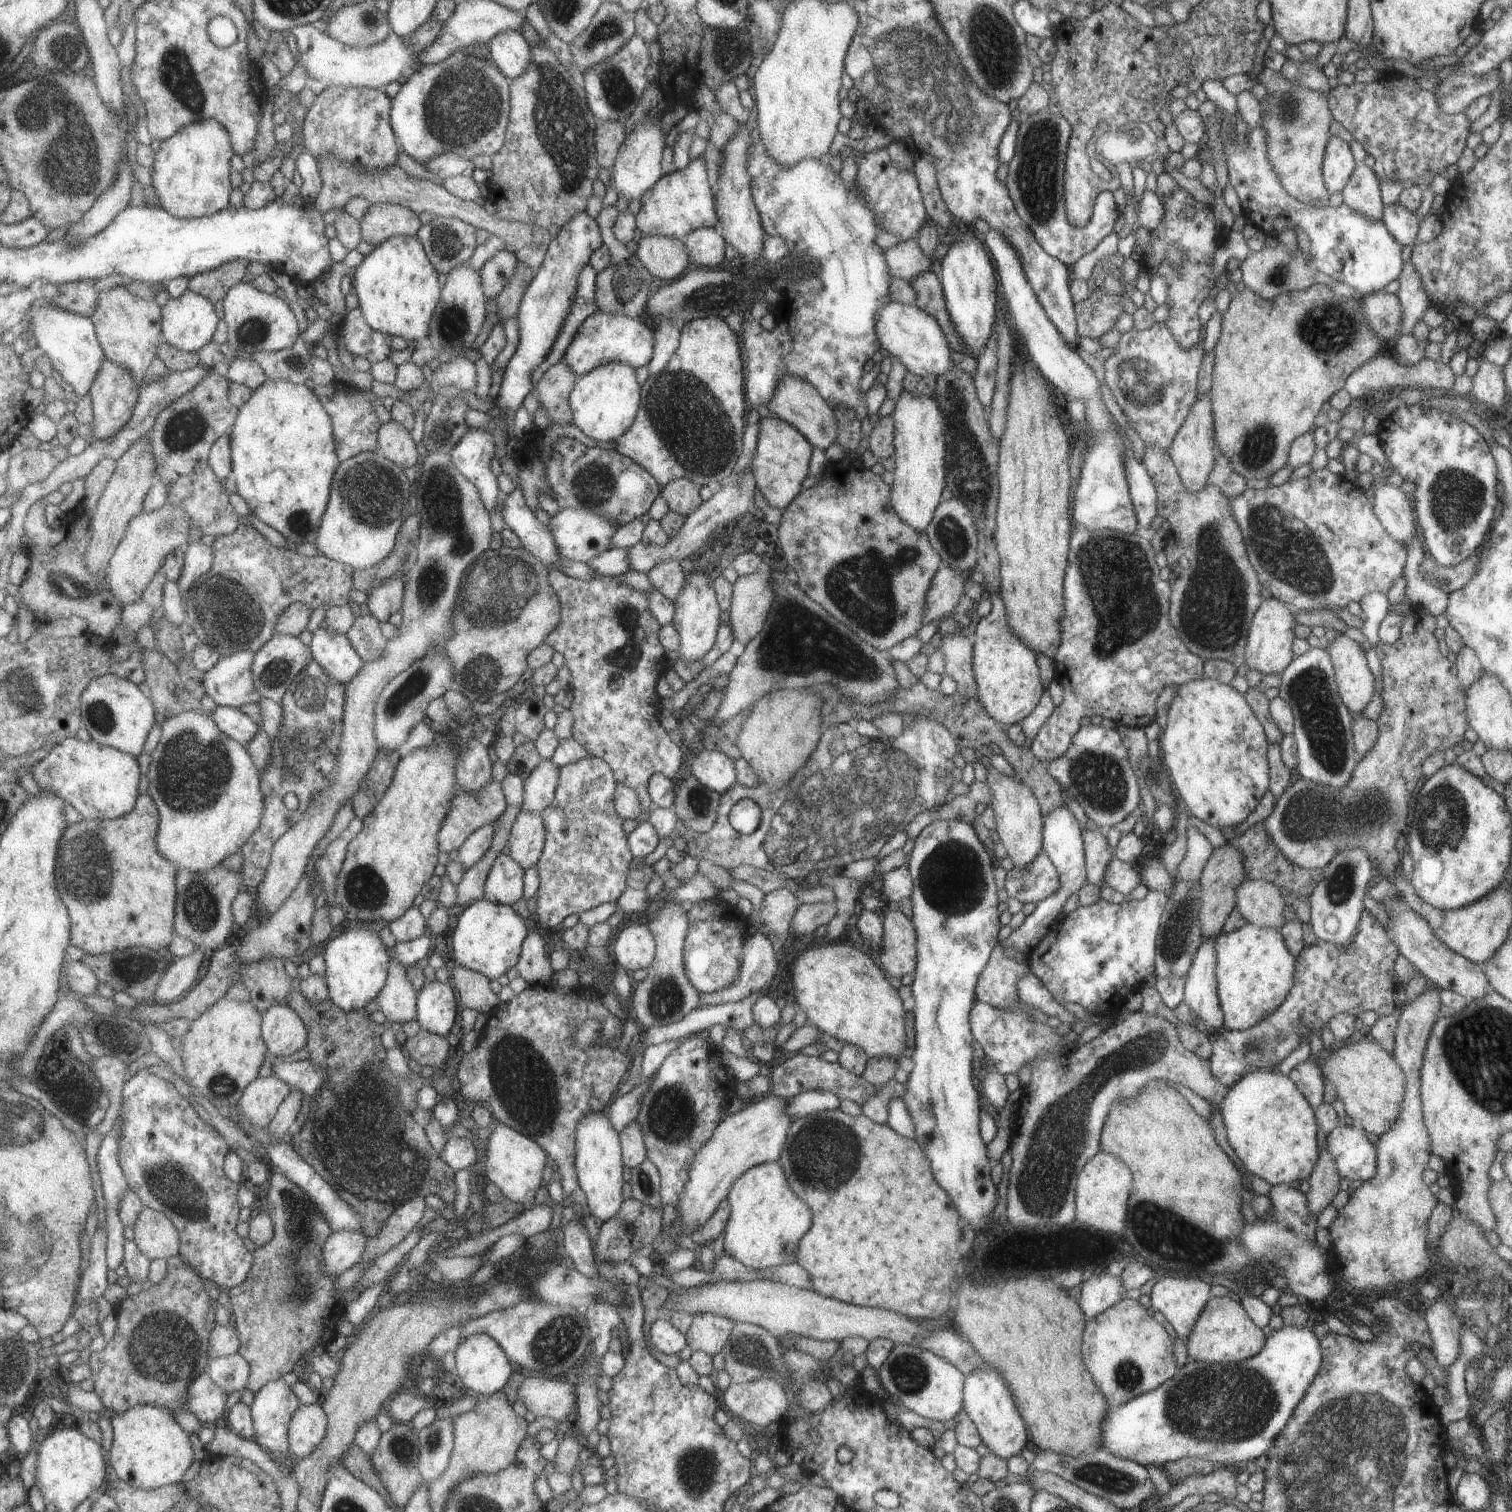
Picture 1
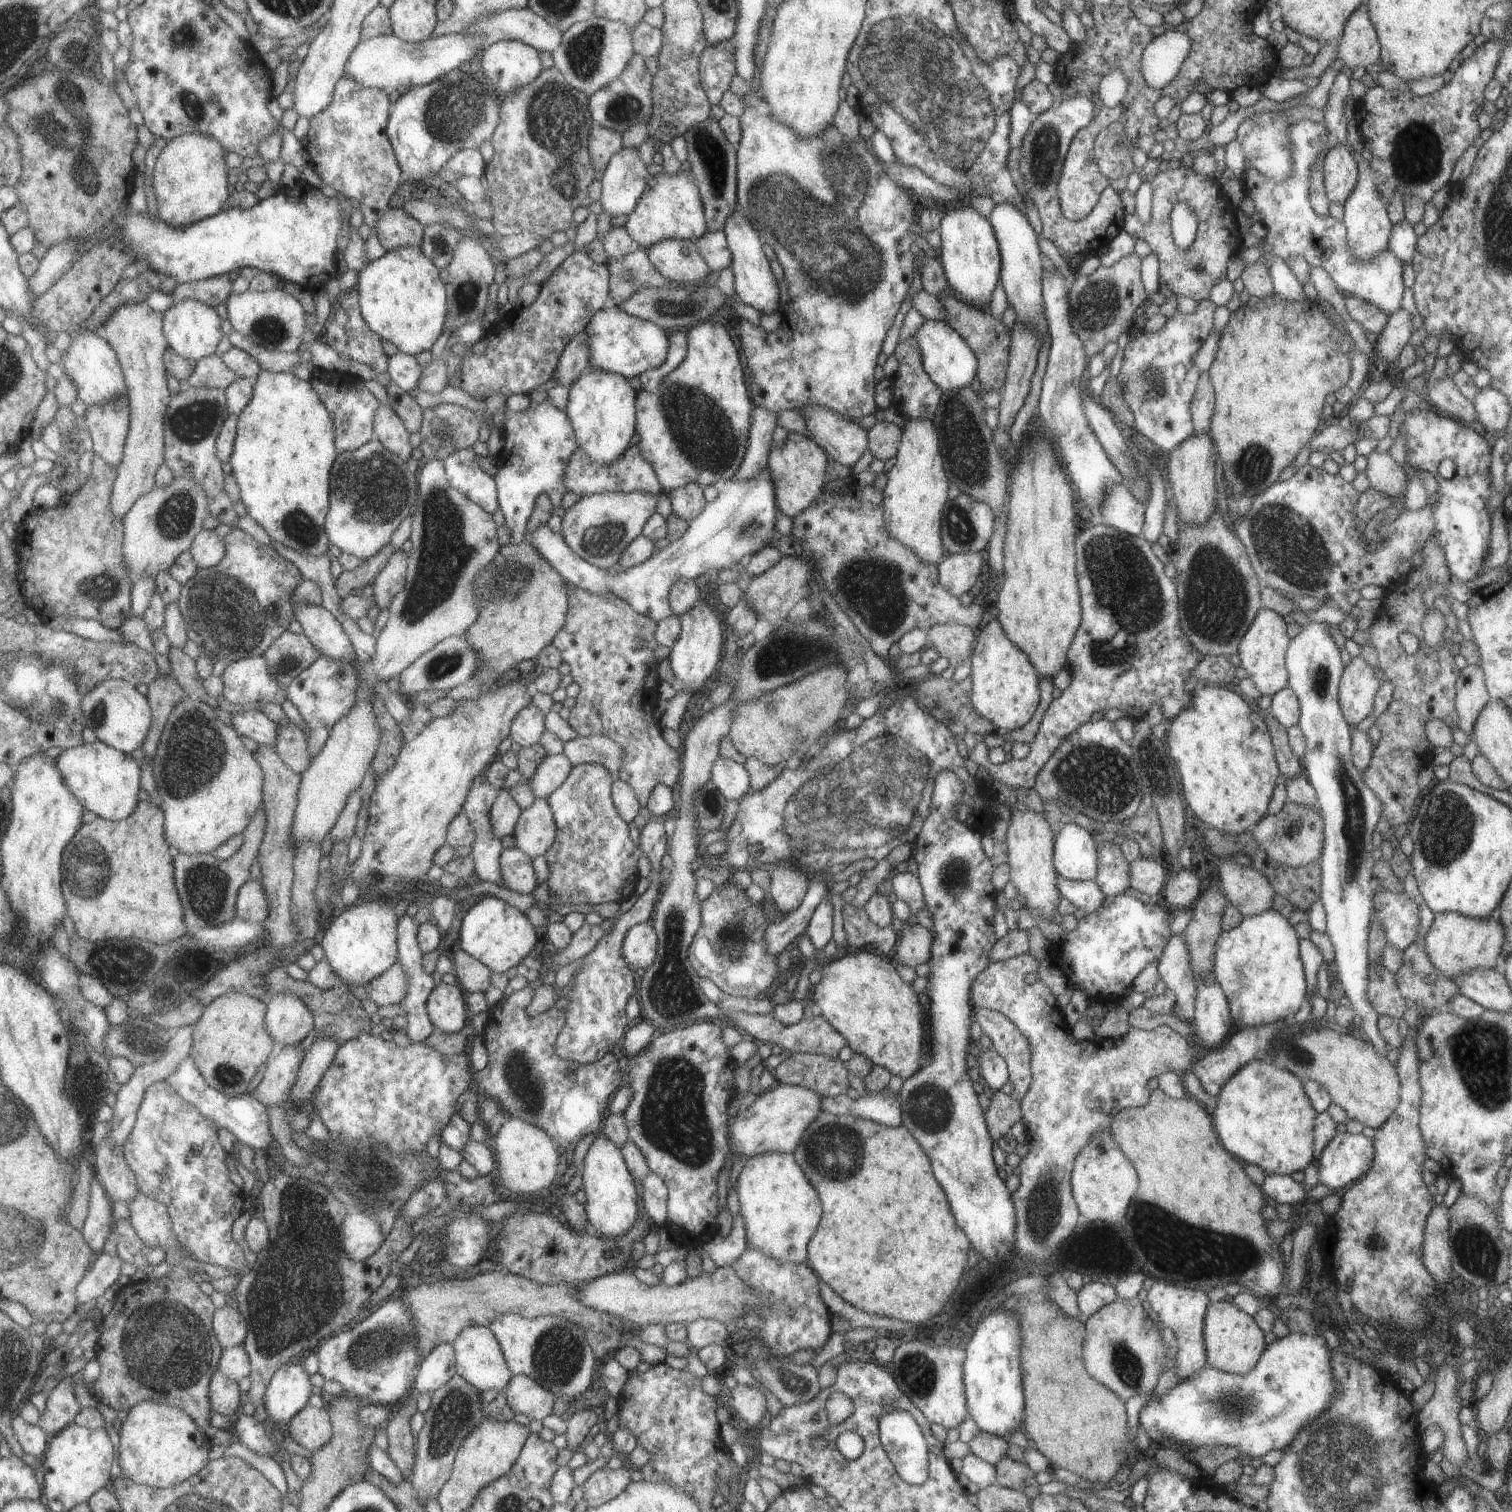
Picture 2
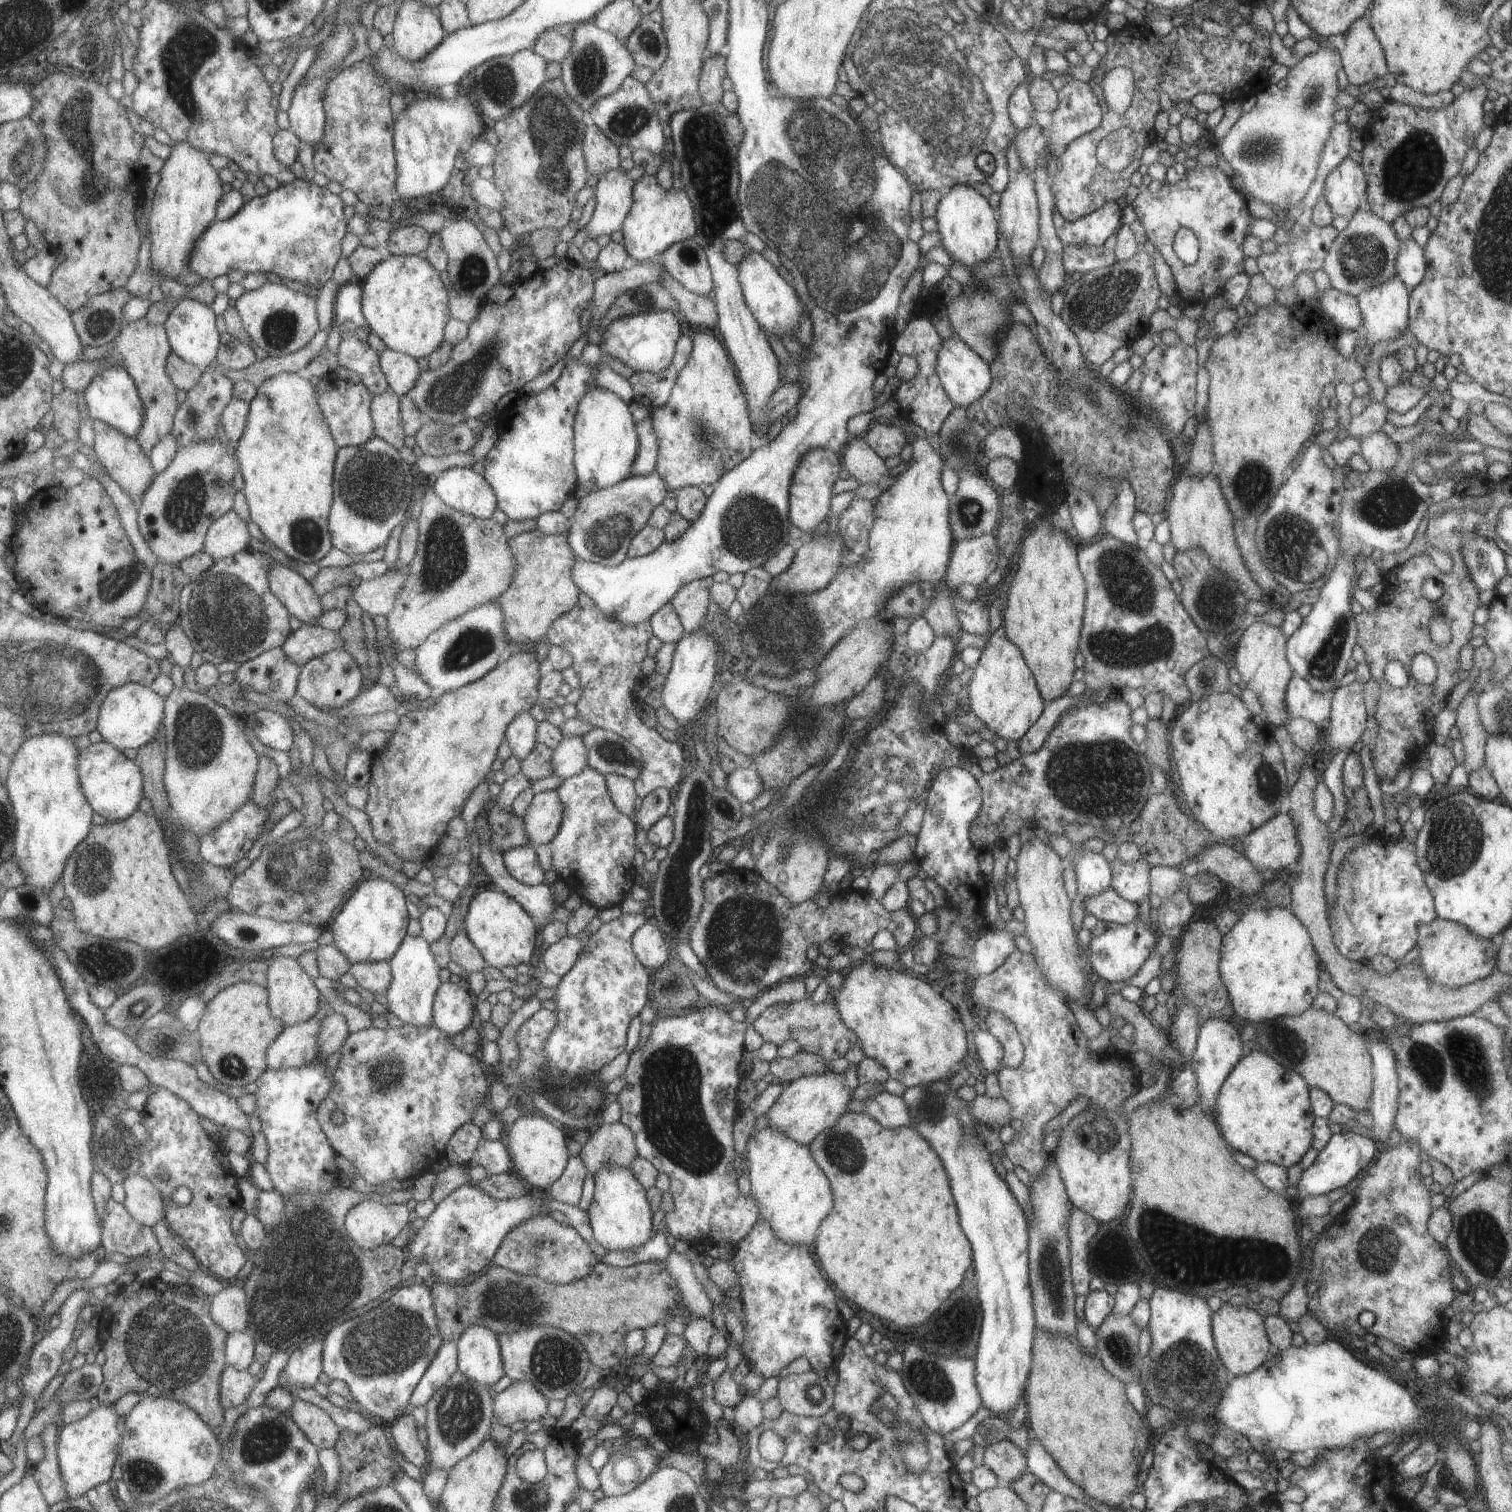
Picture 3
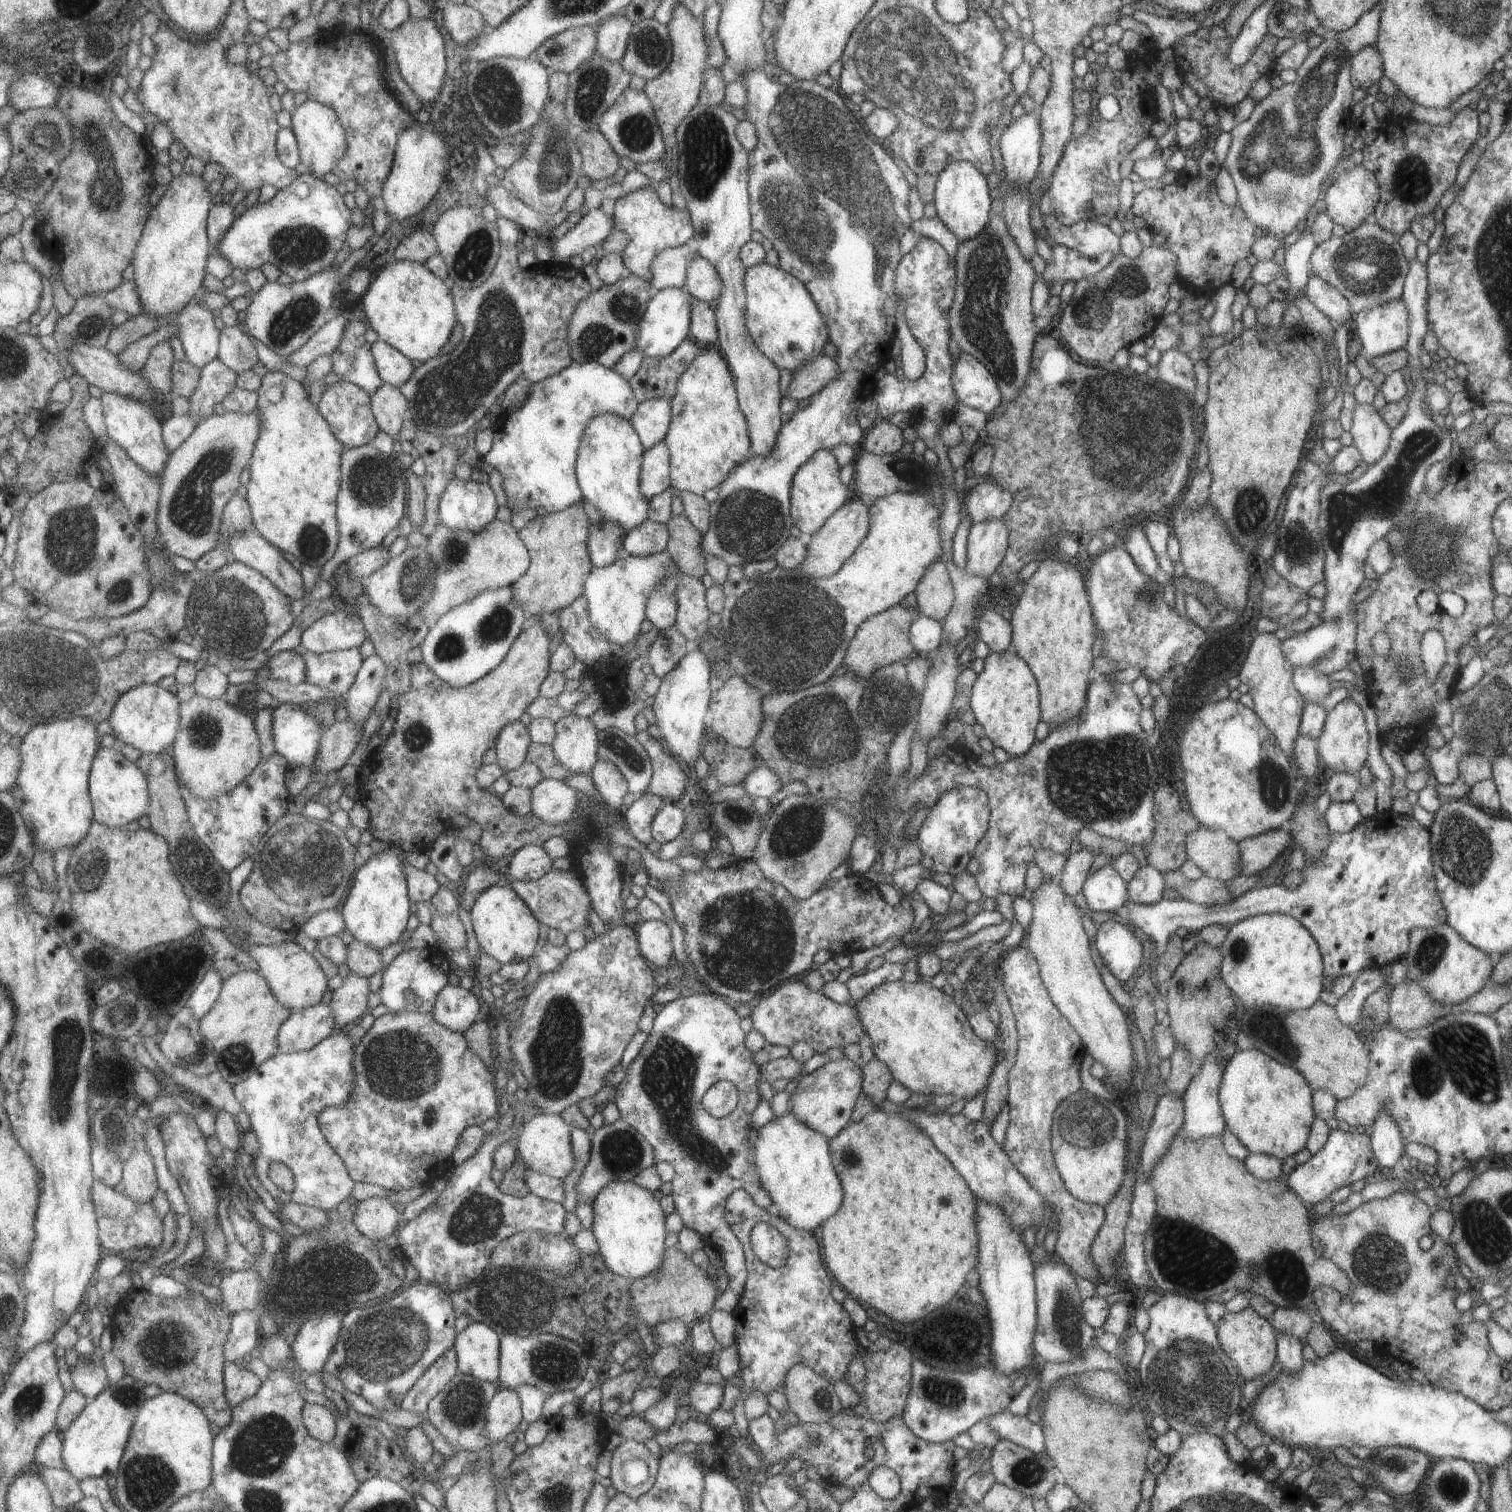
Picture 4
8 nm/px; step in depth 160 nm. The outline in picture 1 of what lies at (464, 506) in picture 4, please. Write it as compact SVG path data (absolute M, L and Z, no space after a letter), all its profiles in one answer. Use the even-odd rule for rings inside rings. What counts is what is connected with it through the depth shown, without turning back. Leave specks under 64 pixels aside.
M471 428L461 442L450 452L455 466L480 490L483 503L489 510L497 502L497 482L489 470L495 456L493 431Z

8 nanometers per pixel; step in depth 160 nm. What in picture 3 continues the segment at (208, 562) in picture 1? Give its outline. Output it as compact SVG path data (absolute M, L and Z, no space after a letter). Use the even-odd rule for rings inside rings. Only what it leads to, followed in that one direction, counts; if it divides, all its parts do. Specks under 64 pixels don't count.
M230 510L224 517L216 520L205 541L204 550L216 561L235 556L242 550L250 550L247 522L235 510Z

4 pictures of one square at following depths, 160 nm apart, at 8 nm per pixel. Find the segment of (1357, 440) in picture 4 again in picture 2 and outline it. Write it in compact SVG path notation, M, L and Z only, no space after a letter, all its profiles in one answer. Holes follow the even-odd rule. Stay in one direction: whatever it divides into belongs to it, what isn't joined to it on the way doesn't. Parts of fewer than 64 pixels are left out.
M1371 452L1367 457L1365 476L1370 487L1379 492L1391 502L1390 506L1402 513L1404 495L1406 492L1407 471L1404 466L1399 467L1389 456L1388 452Z

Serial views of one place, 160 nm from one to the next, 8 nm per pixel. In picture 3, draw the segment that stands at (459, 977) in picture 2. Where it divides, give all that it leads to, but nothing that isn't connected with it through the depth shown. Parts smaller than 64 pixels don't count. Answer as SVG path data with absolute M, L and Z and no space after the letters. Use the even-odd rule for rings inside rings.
M466 931L453 936L449 946L451 959L469 975L481 973L487 964L481 951L473 944Z

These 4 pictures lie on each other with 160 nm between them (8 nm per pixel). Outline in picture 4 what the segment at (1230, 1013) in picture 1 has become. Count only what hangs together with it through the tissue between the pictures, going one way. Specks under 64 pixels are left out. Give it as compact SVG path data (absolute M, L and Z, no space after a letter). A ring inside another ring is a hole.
M1259 914L1230 926L1219 948L1223 983L1242 1001L1244 1007L1270 1005L1285 1011L1305 1010L1319 998L1323 988L1322 961L1311 934L1295 919L1283 914Z

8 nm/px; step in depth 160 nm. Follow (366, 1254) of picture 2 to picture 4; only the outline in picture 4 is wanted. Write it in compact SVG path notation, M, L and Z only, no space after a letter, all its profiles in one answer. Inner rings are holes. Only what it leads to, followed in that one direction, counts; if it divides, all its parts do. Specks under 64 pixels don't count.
M379 1196L371 1197L359 1203L356 1210L356 1224L359 1230L368 1238L375 1241L383 1241L383 1238L396 1235L402 1227L401 1207L395 1205L389 1198Z

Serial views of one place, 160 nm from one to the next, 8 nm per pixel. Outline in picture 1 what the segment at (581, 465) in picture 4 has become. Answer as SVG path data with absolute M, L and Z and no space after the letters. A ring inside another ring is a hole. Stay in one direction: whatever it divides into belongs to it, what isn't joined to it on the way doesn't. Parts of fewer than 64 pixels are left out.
M621 361L600 364L575 379L568 394L568 405L572 412L572 422L587 438L594 441L612 441L631 426L640 401L640 386L635 379L635 369Z

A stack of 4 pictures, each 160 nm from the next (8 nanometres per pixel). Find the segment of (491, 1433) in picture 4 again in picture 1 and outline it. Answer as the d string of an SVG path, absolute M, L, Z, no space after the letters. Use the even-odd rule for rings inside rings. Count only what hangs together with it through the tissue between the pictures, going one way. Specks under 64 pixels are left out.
M525 1376L516 1396L535 1417L547 1416L560 1423L576 1414L574 1385L568 1377Z

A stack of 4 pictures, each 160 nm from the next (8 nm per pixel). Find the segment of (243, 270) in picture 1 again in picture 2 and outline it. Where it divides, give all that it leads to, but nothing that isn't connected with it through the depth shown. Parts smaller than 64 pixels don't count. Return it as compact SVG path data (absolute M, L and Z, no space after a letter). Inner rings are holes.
M224 274L204 281L183 283L177 288L176 293L179 296L176 296L176 302L179 302L180 298L197 299L214 307L229 300L233 293L233 280L229 278L228 274Z

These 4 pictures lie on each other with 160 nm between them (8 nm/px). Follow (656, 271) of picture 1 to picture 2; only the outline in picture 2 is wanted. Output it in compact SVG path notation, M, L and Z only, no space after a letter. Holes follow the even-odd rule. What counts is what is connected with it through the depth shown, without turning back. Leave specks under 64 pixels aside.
M665 239L648 246L645 252L653 268L676 286L701 284L710 271L694 241Z

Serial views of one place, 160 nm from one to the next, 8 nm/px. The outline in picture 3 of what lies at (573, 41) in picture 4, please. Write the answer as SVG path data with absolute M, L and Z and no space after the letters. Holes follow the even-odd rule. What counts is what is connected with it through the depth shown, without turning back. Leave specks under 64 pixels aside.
M560 24L555 28L548 28L539 36L531 50L535 54L541 55L547 62L560 62L568 53L574 25Z

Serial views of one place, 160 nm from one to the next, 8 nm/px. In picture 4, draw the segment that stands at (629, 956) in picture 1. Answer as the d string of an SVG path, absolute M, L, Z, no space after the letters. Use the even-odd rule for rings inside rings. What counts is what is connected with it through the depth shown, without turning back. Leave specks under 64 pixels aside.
M659 920L638 922L635 935L639 953L646 962L657 968L665 968L673 954L670 929Z

